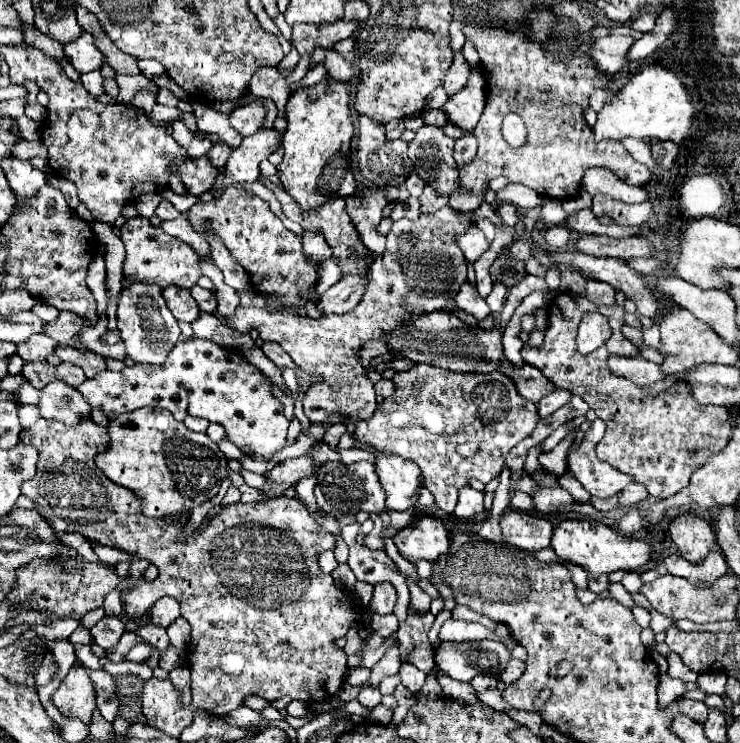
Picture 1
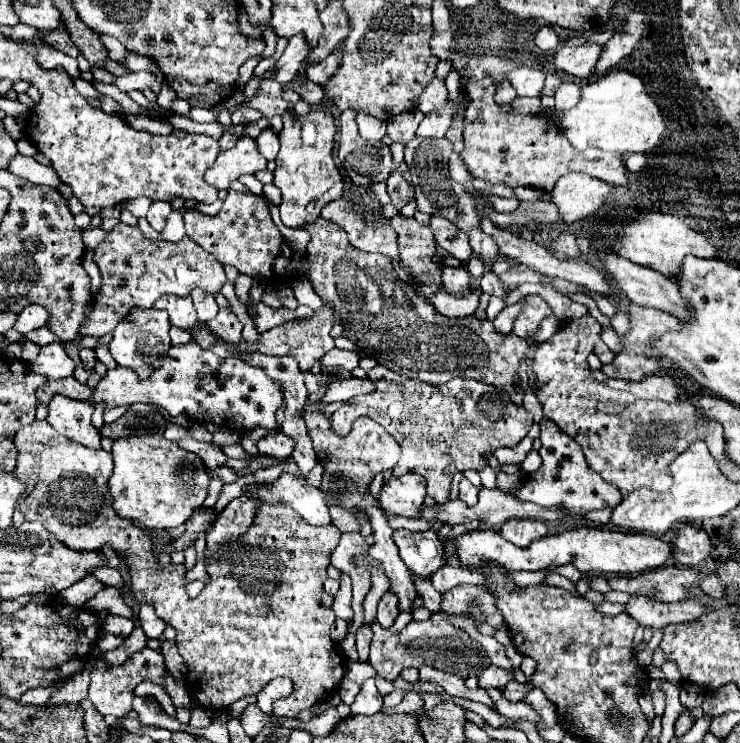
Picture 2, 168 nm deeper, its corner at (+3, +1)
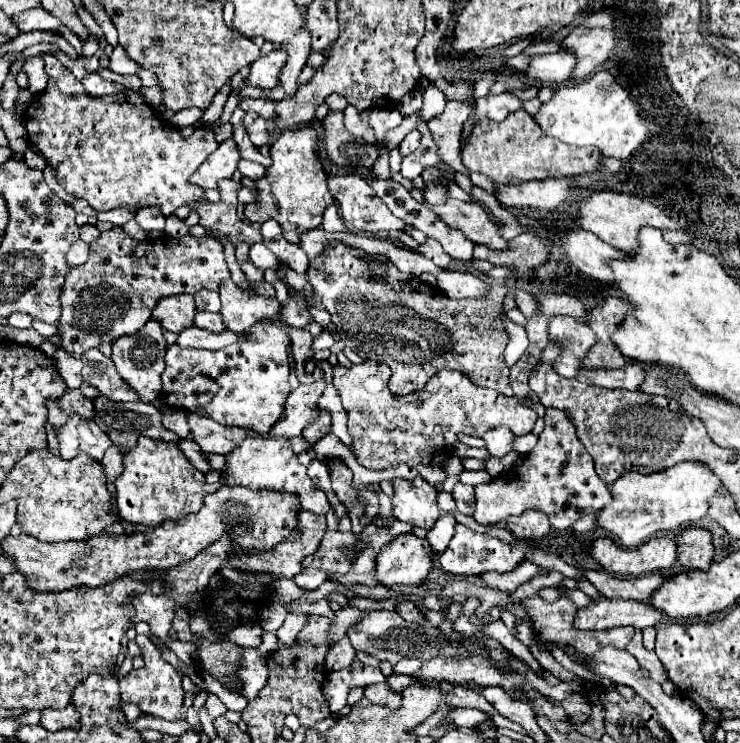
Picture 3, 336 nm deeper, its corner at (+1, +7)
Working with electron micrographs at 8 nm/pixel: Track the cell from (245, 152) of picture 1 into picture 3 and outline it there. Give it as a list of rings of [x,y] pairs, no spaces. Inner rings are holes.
[[[227,139],[219,145],[219,149],[215,153],[211,153],[203,165],[197,169],[197,173],[193,173],[191,181],[195,185],[201,185],[203,189],[209,187],[217,187],[217,181],[225,179],[225,177],[233,177],[237,163],[241,161],[241,153],[237,149],[237,143],[233,139]]]

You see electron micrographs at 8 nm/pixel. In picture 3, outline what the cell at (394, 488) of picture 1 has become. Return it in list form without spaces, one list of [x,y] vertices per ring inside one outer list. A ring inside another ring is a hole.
[[[419,475],[415,479],[393,479],[393,513],[399,521],[415,527],[431,529],[441,515],[435,495],[437,491]]]

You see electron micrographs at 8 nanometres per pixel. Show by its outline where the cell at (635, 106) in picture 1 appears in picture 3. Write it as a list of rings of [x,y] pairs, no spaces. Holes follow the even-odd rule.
[[[599,71],[591,79],[557,89],[553,99],[543,103],[535,115],[535,121],[547,135],[557,137],[563,143],[577,147],[593,145],[601,149],[603,157],[617,159],[631,157],[649,137],[649,129],[641,117],[639,105],[609,71]]]

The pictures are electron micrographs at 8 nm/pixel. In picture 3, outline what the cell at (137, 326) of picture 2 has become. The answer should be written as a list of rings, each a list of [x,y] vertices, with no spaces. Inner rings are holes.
[[[149,319],[135,335],[129,337],[119,337],[113,341],[113,363],[121,375],[121,379],[133,387],[143,403],[149,403],[161,395],[161,373],[165,369],[165,351],[167,351],[167,341],[163,339],[163,327],[157,319]]]

